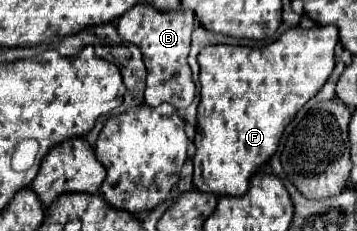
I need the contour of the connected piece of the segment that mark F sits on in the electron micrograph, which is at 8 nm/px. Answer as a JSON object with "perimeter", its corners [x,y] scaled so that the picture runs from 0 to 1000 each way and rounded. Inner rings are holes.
{"perimeter":[[[821,117],[787,152],[782,177],[742,203],[647,203],[647,195],[585,195],[563,221],[563,437],[552,481],[552,584],[541,671],[541,810],[563,835],[597,844],[675,844],[697,818],[697,766],[720,749],[776,654],[782,602],[832,498],[832,481],[882,420],[938,290],[938,195],[950,177],[944,117]]]}

